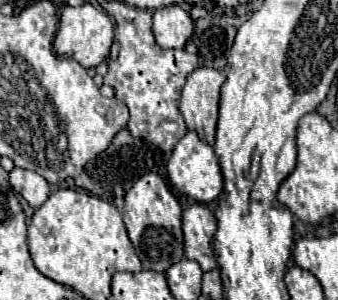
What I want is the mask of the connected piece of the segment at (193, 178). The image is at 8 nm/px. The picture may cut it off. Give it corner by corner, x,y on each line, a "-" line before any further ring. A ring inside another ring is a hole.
188,130
180,138
180,142
174,146
172,156
170,156
166,168
168,168
170,182
182,194
194,198
196,202
204,202
204,204
212,202
222,192
222,172
220,172
220,166
218,166
218,158
216,158
212,146
202,142
194,130

